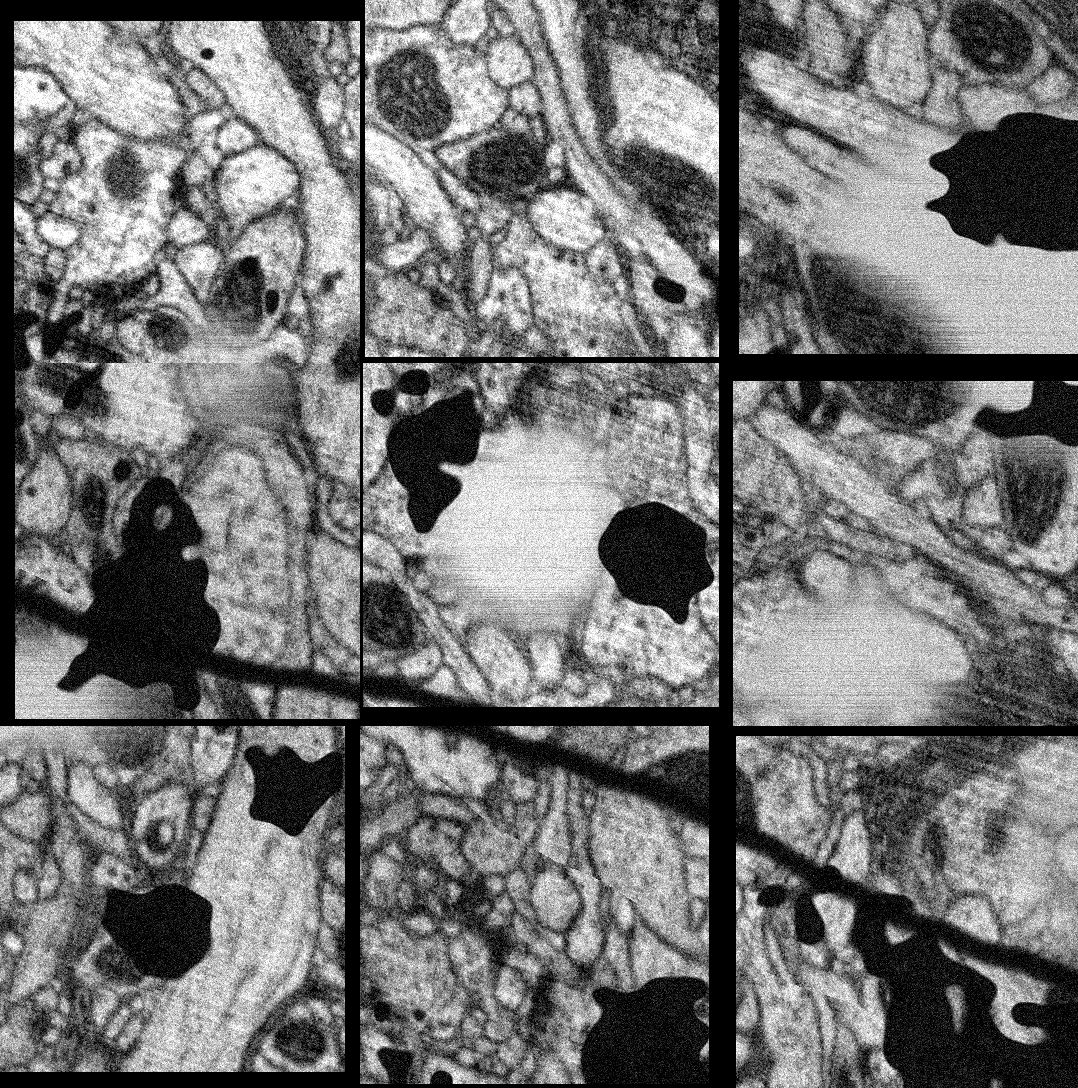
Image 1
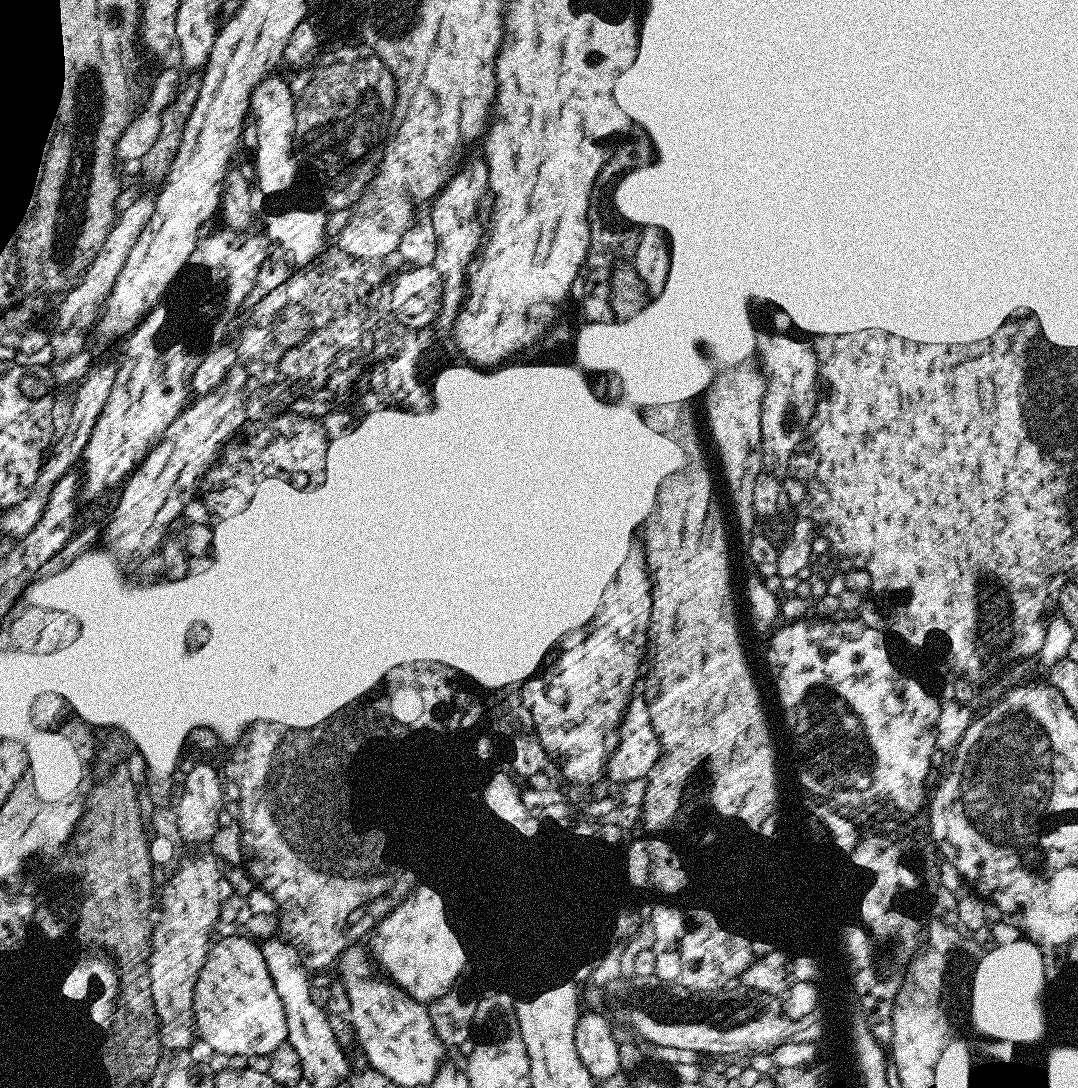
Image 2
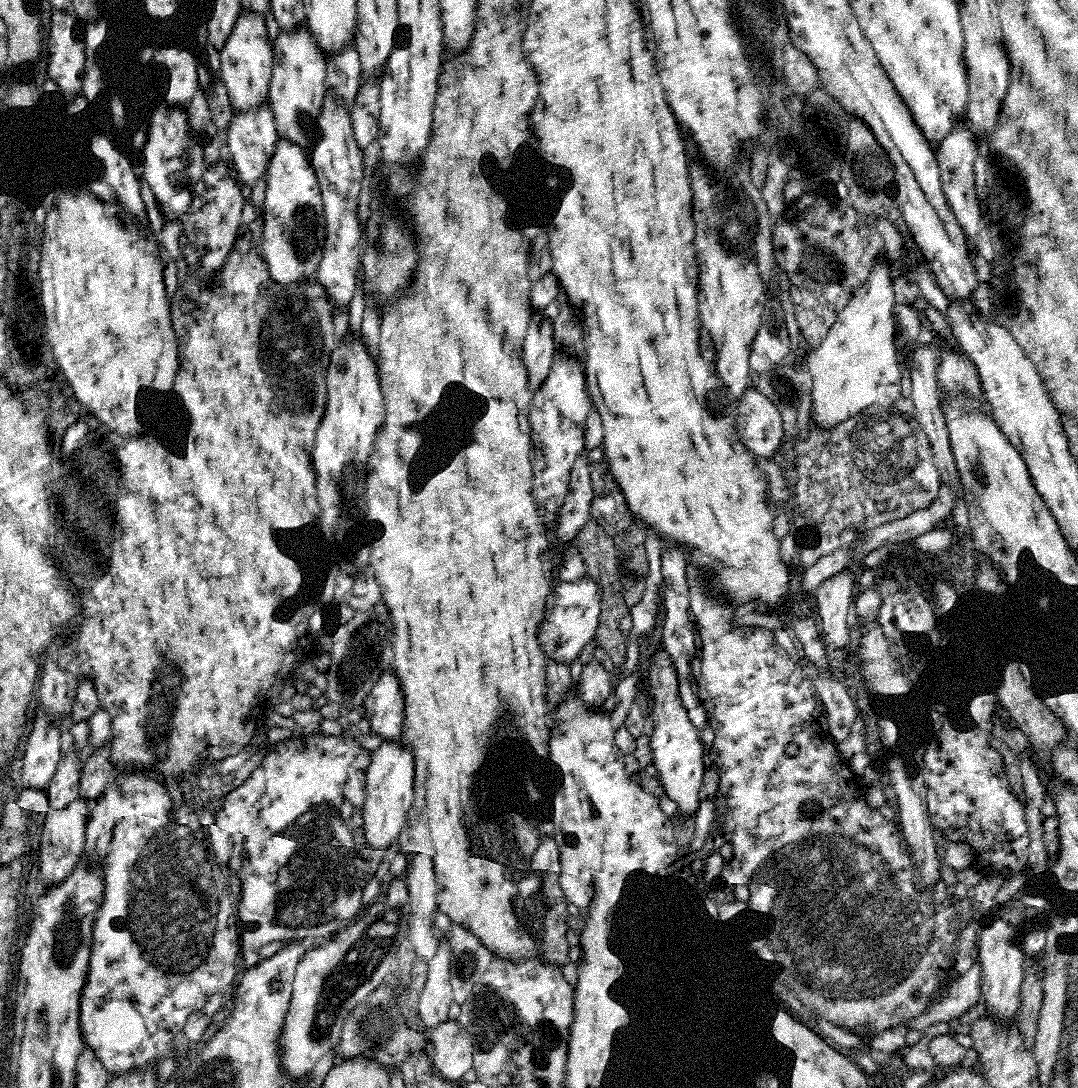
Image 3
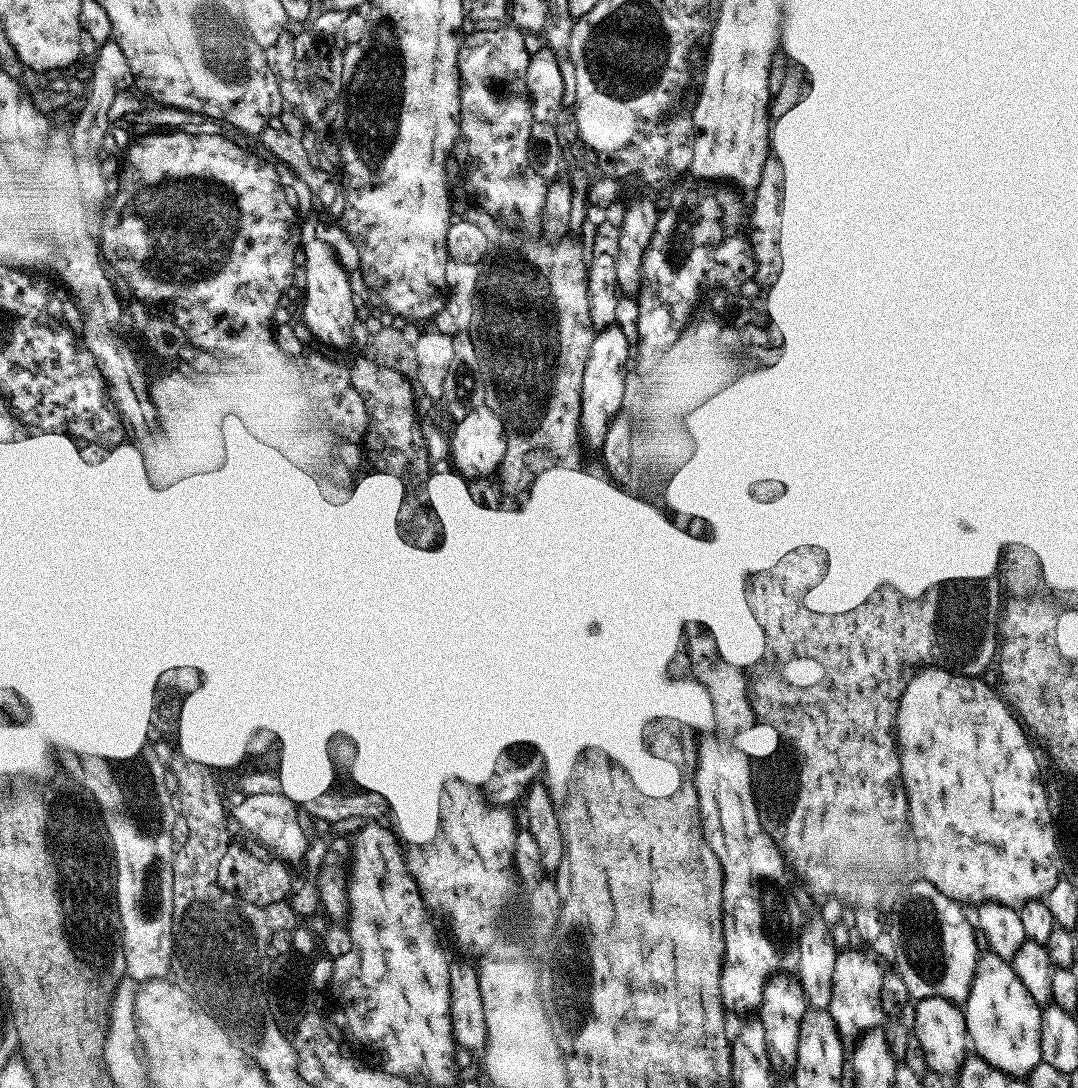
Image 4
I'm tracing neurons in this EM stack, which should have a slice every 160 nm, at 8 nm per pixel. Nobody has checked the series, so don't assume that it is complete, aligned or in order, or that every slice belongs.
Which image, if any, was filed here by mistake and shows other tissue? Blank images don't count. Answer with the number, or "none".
1

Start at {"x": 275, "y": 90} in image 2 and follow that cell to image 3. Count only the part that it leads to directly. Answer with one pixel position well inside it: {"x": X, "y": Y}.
{"x": 857, "y": 368}

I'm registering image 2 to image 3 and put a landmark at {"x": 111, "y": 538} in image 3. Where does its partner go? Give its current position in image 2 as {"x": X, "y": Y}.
{"x": 1031, "y": 406}

